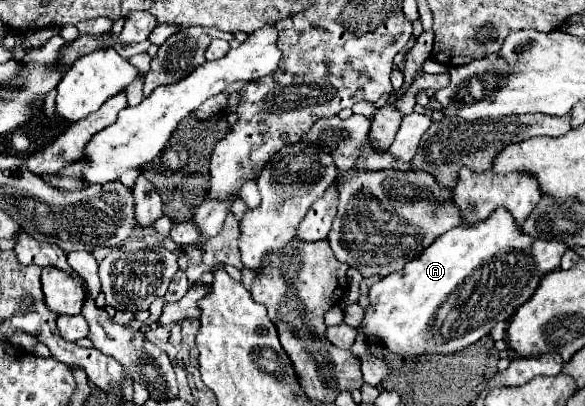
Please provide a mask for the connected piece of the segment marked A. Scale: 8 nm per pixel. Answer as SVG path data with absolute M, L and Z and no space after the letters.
M498 208L486 222L460 224L436 238L424 252L408 262L402 272L394 272L370 286L368 306L360 330L366 340L376 338L388 352L400 358L420 358L430 354L456 354L486 336L498 322L512 314L536 292L540 280L560 268L560 258L568 248L562 242L546 242L526 236L514 218Z

